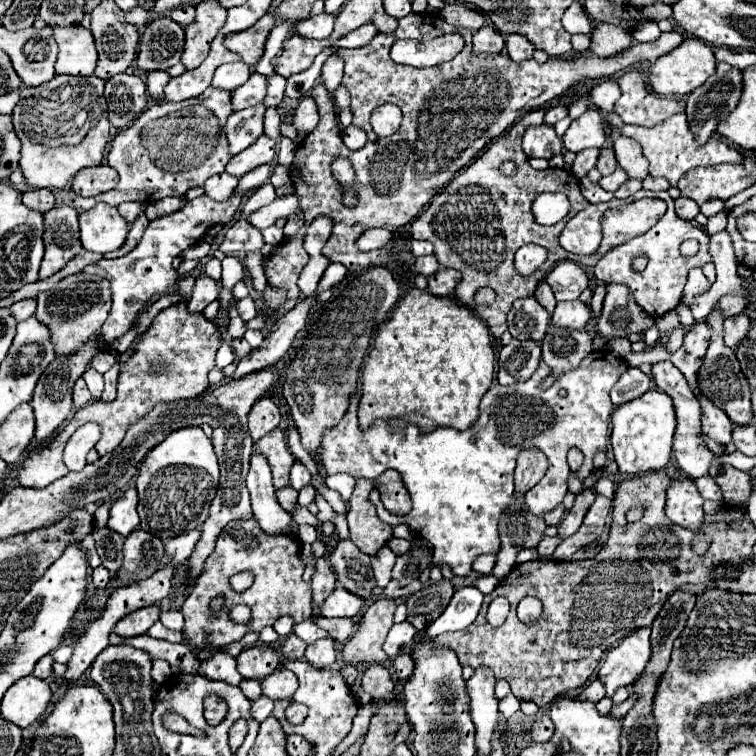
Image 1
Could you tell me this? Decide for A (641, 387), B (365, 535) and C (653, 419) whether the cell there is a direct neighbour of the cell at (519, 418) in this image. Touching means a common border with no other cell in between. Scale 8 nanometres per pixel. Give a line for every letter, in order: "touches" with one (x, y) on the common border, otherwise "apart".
A: touches (613, 386)
B: touches (378, 516)
C: touches (610, 423)

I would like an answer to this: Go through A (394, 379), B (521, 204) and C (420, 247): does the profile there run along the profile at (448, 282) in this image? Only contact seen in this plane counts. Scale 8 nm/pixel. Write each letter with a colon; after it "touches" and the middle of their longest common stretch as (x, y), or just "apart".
A: touches (437, 295)
B: touches (460, 273)
C: apart

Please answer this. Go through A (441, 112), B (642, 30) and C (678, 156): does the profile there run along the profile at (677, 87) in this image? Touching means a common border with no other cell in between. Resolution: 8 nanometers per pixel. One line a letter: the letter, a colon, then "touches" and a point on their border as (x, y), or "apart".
A: touches (668, 52)
B: apart
C: apart

